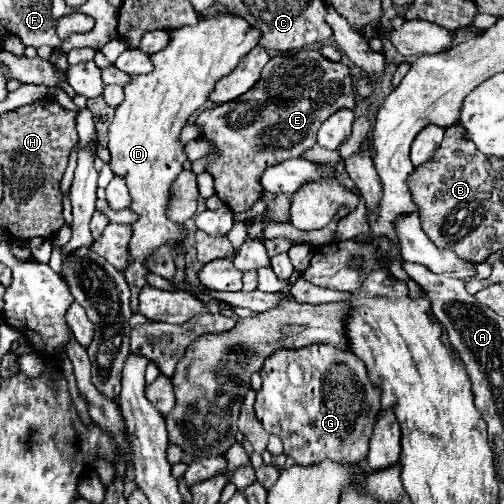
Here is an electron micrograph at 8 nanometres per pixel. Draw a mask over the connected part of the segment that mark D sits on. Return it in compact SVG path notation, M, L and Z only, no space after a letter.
M220 12L216 16L198 16L198 24L196 26L186 26L186 28L170 28L168 30L170 42L166 48L162 48L160 52L152 54L150 60L154 64L154 70L150 74L142 74L142 76L132 76L132 80L124 86L124 100L116 106L114 112L114 120L108 128L108 150L112 154L110 160L110 168L114 174L124 176L130 196L132 196L132 204L130 208L138 214L138 220L132 224L134 234L130 240L130 256L132 256L132 264L126 268L124 278L132 290L132 310L136 312L138 308L138 294L140 288L146 284L146 274L150 274L146 270L146 258L158 248L158 246L174 246L176 242L184 240L184 230L182 226L170 222L166 218L166 208L168 208L168 200L170 200L170 184L176 180L176 176L182 172L182 164L186 160L184 154L184 146L180 144L178 136L180 130L184 128L186 120L190 114L194 114L206 100L208 94L214 90L214 84L230 74L236 64L240 62L240 58L244 54L248 54L260 40L260 30L252 28L246 20L240 20L240 16L232 14L232 12Z

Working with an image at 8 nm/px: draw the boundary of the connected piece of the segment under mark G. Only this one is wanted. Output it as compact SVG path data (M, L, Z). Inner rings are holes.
M312 344L298 350L278 350L260 370L262 390L256 394L256 418L268 434L276 434L282 440L284 454L294 458L298 466L318 464L326 458L342 466L352 466L364 462L368 454L368 442L380 412L380 390L372 386L360 358L352 354L348 364L344 358L346 356L330 344Z

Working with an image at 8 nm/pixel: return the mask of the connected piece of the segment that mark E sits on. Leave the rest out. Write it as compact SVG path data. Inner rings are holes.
M300 50L292 56L272 56L268 64L262 68L260 80L246 92L232 102L214 106L204 110L196 118L196 126L202 128L202 138L212 142L214 150L218 152L216 162L206 164L206 172L214 178L216 196L230 206L232 212L244 212L254 206L254 202L262 196L262 186L258 182L260 174L282 160L298 158L304 150L316 144L316 132L322 122L338 112L340 108L354 110L354 86L350 68L342 62L330 62L318 50Z

